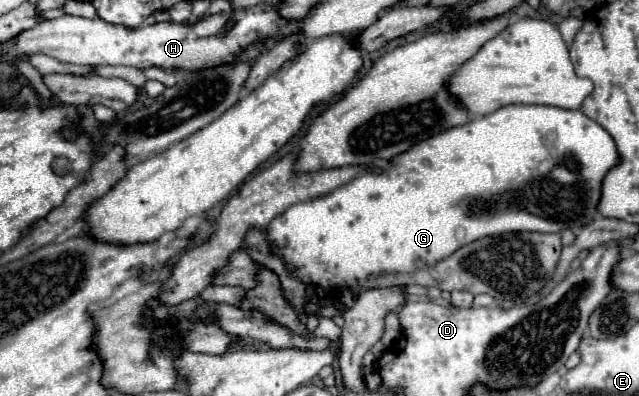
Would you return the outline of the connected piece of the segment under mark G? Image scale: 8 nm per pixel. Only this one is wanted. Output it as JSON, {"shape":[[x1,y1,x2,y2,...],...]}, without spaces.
{"shape":[[508,105,502,107,490,115,476,117,468,125,458,125,456,129,448,129,448,133,438,133,436,137,430,137,428,141,420,141,420,145,414,145,408,149,408,153,400,153,400,157,392,159,392,167,384,173,362,173,350,183,334,189,332,193,324,197,316,197,312,201,296,203,286,213,276,217,272,225,266,229,266,235,272,243,272,251,282,255,286,259,288,269,302,279,304,283,314,283,324,289,344,289,344,287,358,287,358,281,364,281,370,275,378,273,412,273,412,269,422,269,428,265,434,265,436,261,442,261,448,257,448,253,454,253,456,249,496,233,514,233,514,231,540,231,540,233,560,233,562,229,576,229,582,225,588,225,598,215,598,203,602,195,602,179,606,173,618,165,618,149,610,133,586,117,582,111,570,111,560,107,548,107,548,105]]}

